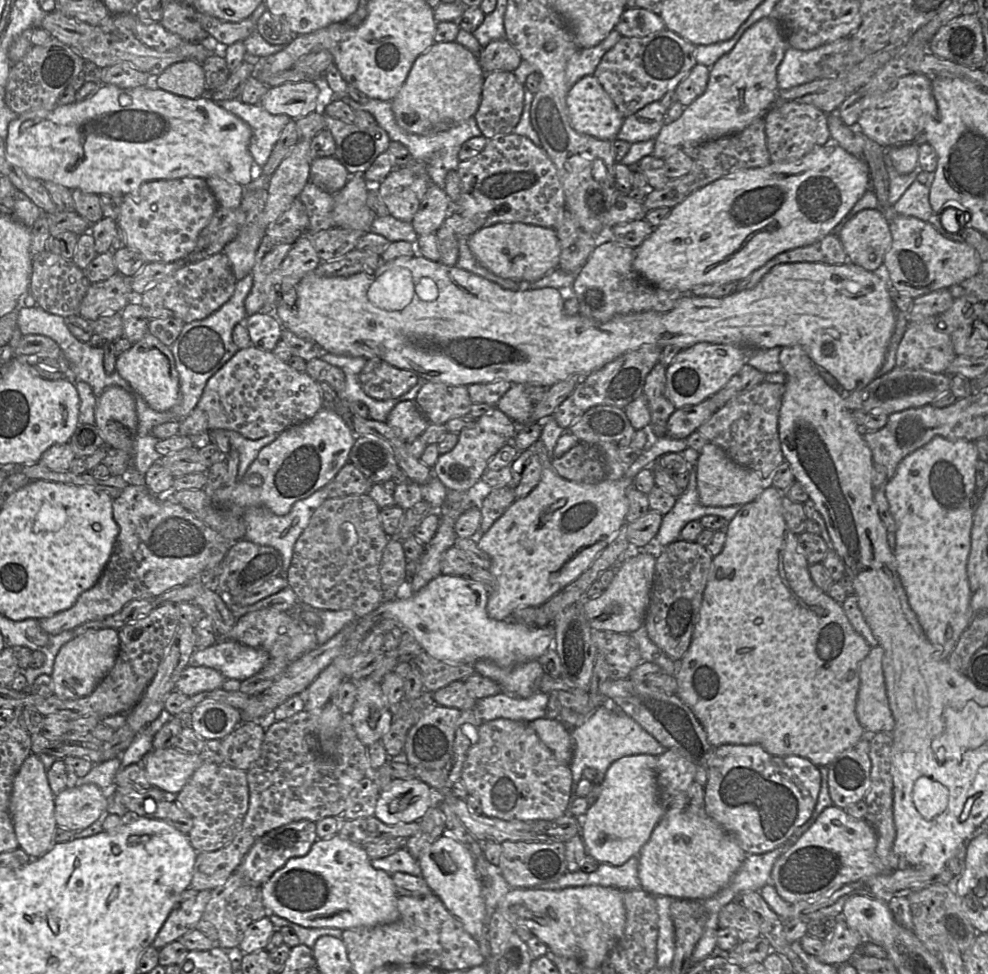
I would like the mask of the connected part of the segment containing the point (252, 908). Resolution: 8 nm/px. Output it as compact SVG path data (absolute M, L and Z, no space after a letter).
M235 871L223 884L212 890L202 919L212 923L216 928L217 946L222 949L230 949L239 946L250 924L266 915L268 915L268 910L263 903L261 887L250 884Z

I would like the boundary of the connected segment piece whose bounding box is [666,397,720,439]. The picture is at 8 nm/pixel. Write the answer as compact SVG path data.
M712 398L703 402L676 409L667 423L667 435L675 439L686 439L706 422L718 409Z

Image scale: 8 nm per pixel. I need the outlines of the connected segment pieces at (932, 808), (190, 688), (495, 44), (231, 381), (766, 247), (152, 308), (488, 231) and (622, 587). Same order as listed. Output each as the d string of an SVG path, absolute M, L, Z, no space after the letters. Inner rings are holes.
M929 777L918 778L913 788L913 802L925 820L932 820L947 807L949 790Z
M187 666L180 674L175 691L189 697L200 692L222 688L227 678L216 669L205 666Z
M506 39L491 41L478 55L482 70L487 74L495 71L513 72L521 63L518 51Z
M251 345L239 349L207 380L197 406L187 417L178 422L154 426L152 435L158 439L172 436L203 439L210 430L226 429L256 440L308 421L323 407L319 384L306 371L298 372L278 359L272 351Z
M832 142L815 148L801 159L793 162L771 162L765 167L735 171L694 191L681 203L673 207L661 225L654 228L650 236L639 247L634 248L633 268L647 283L665 291L678 291L683 294L691 294L691 291L700 285L739 282L764 266L775 256L789 250L811 245L832 233L833 229L848 215L869 188L871 188L870 172L867 164Z
M222 251L196 263L187 263L138 297L149 319L175 317L190 323L216 312L231 298L236 283L232 264Z
M497 223L483 227L468 238L468 246L477 261L493 274L523 287L558 268L560 244L553 228L524 224Z
M643 552L628 559L616 570L610 585L603 593L593 599L584 599L584 612L586 619L592 629L612 631L617 633L634 633L645 623L645 616L651 598L655 573L656 557L651 553Z

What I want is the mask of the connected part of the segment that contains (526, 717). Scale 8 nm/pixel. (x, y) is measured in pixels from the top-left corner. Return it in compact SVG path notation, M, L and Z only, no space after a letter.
M536 692L527 698L509 697L499 693L478 700L473 709L477 711L481 722L498 718L531 722L546 718L548 699L549 695L544 692Z

